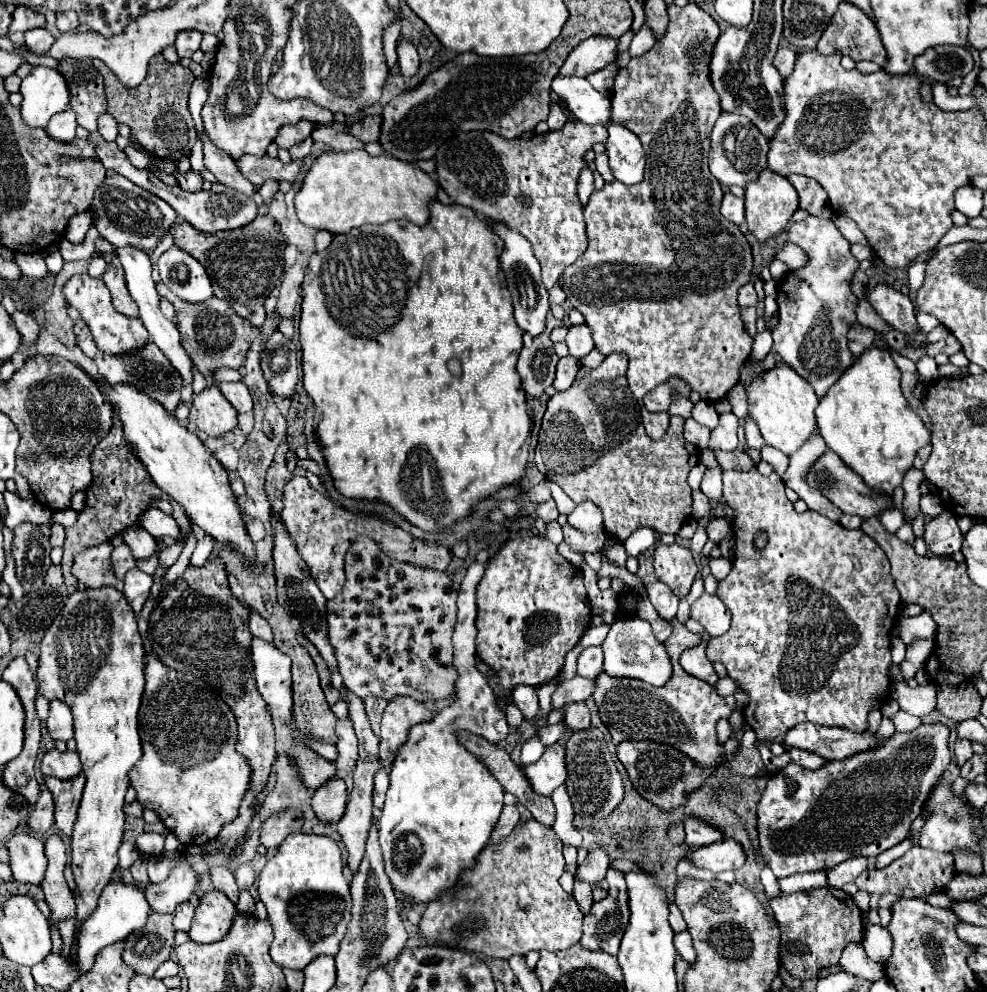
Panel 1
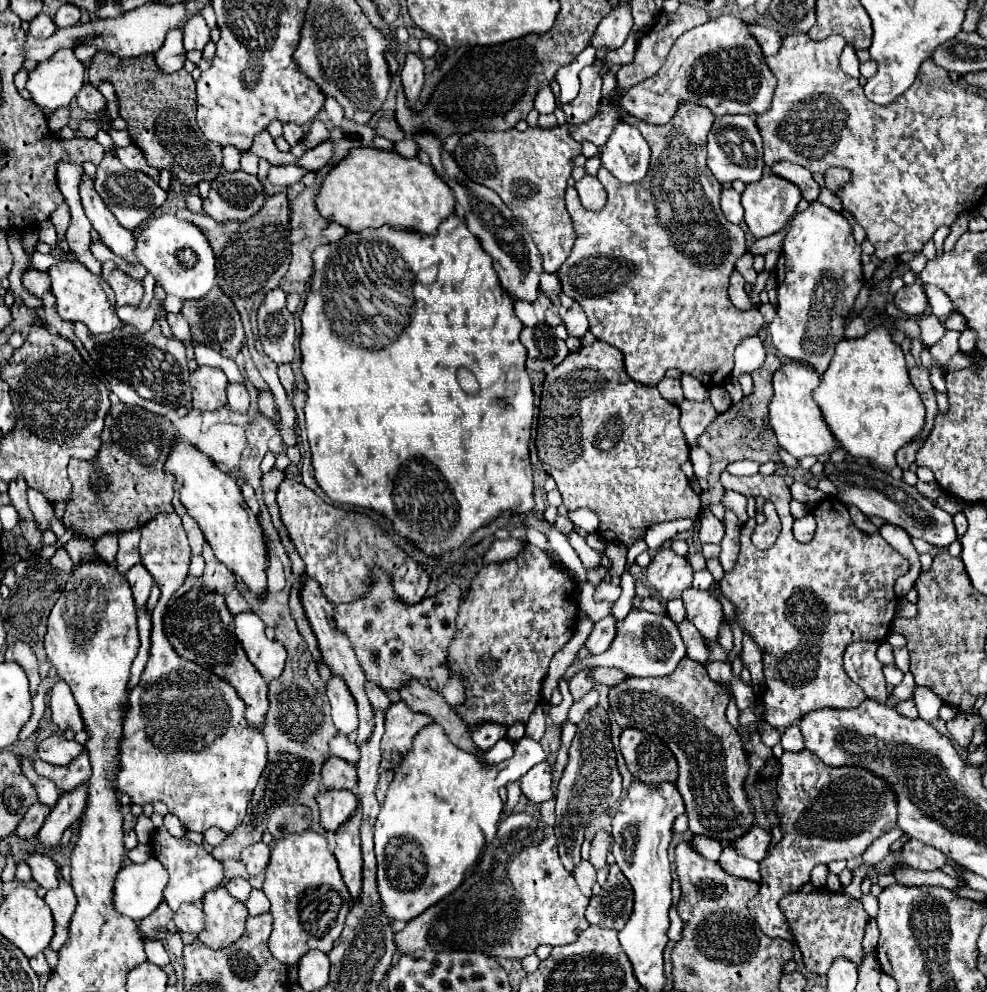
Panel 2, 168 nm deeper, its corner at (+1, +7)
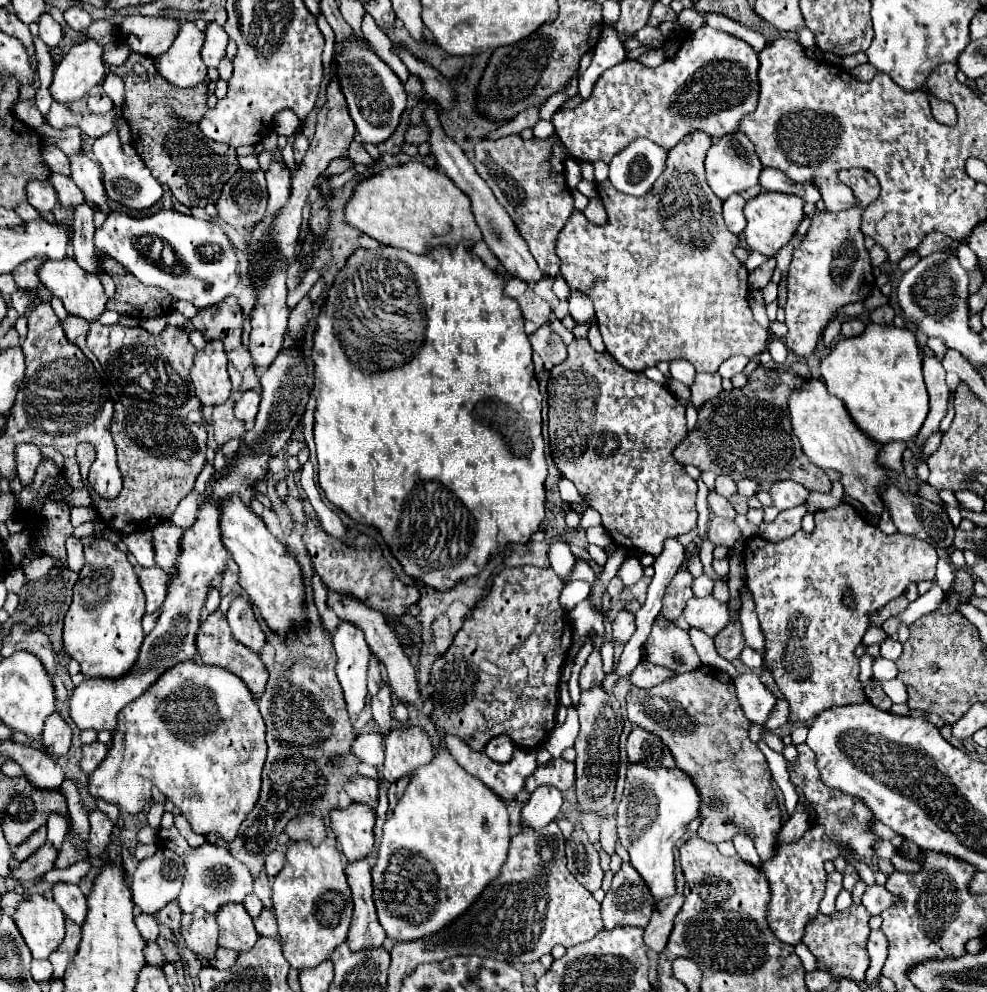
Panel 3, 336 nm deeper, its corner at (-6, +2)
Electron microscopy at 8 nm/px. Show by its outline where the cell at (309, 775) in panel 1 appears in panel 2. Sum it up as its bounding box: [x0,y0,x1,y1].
[323,756,357,790]

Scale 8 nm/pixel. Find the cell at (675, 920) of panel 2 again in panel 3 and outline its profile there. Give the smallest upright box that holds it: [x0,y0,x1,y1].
[644,893,684,953]

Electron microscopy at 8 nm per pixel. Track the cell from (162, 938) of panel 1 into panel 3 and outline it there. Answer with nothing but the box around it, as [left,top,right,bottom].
[156,901,182,931]

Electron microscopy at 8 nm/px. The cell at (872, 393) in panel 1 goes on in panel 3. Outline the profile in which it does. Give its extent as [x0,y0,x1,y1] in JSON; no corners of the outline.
[820,323,928,445]

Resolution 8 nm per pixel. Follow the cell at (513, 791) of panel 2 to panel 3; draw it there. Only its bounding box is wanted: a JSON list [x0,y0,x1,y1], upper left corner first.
[526,759,574,793]

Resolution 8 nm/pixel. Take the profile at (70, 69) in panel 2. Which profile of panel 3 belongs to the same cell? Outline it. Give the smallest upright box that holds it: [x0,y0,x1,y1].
[50,39,106,103]

